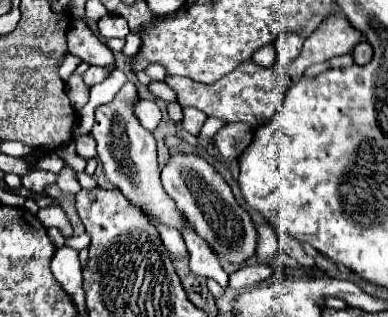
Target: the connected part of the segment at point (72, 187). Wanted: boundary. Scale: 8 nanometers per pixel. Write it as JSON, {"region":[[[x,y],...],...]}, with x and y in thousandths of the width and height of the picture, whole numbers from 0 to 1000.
{"region":[[[165,521],[165,533],[149,546],[144,584],[149,584],[160,603],[170,603],[170,609],[201,609],[201,603],[211,596],[206,577],[201,577],[201,565],[196,565],[196,539],[191,539],[180,521]]]}

